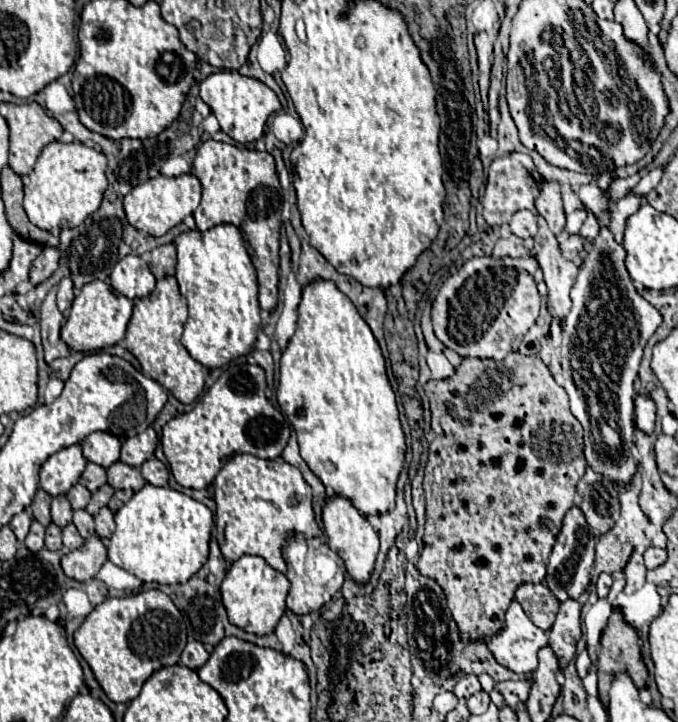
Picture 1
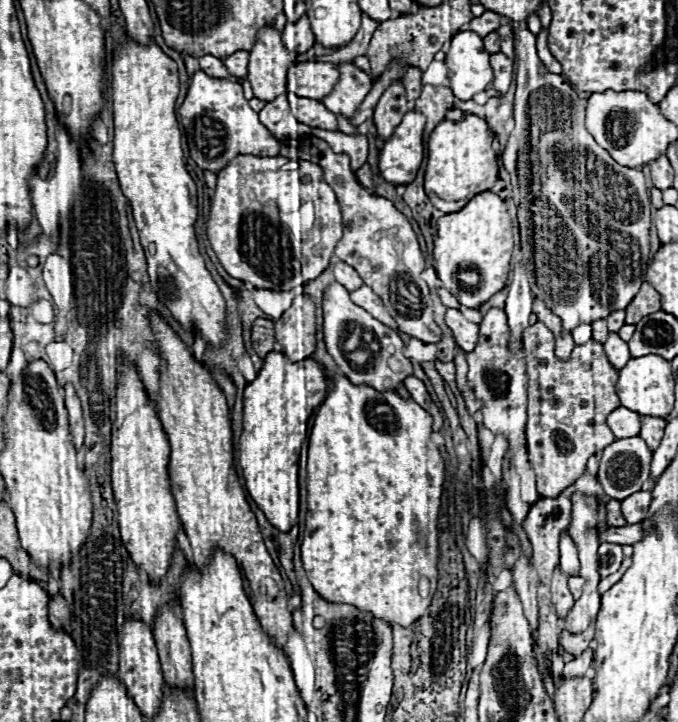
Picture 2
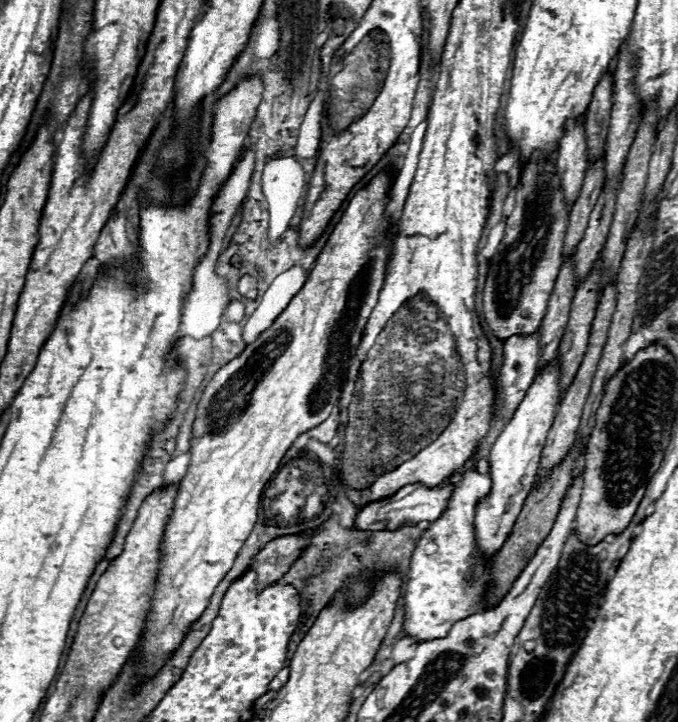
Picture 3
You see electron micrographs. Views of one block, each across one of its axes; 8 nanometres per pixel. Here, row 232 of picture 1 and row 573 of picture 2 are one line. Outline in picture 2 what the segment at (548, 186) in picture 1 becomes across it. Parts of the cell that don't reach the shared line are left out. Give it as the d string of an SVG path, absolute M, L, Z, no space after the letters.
M554 570L554 576L552 576L552 600L560 614L558 618L566 618L566 614L574 606L574 598L568 590L568 576L564 576L560 570Z

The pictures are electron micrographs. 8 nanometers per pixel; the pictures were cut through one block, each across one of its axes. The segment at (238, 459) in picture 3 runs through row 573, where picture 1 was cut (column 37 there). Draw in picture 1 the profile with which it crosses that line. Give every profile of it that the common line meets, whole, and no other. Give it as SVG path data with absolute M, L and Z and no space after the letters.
M50 142L36 160L30 176L24 178L24 210L40 230L64 230L80 226L100 208L106 190L106 156L82 142Z

